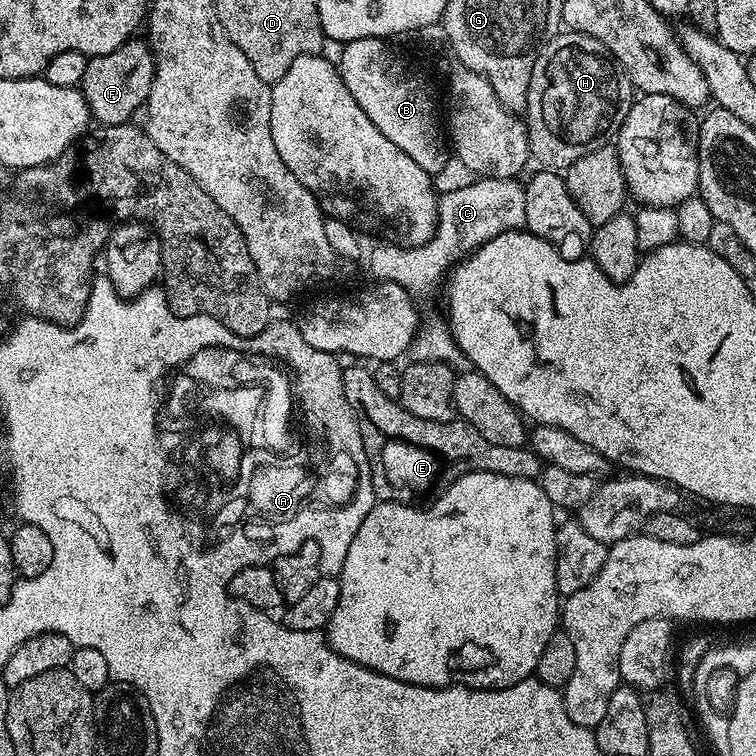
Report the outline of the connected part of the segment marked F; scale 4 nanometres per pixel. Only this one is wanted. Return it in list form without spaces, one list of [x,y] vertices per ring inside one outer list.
[[[133,38],[118,46],[118,50],[110,50],[110,54],[91,57],[86,74],[82,74],[82,82],[78,85],[88,103],[91,119],[100,126],[129,123],[132,115],[147,105],[155,73],[156,59],[144,38]]]

